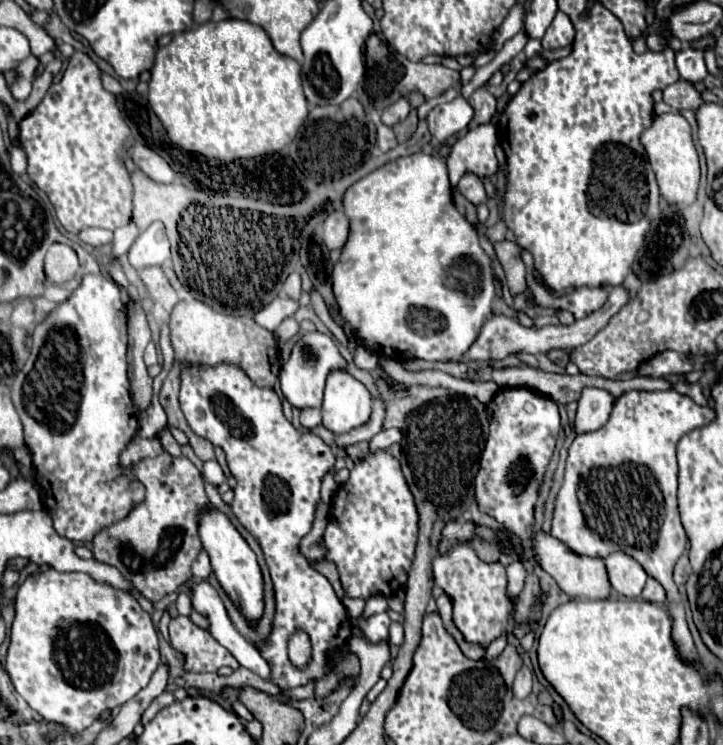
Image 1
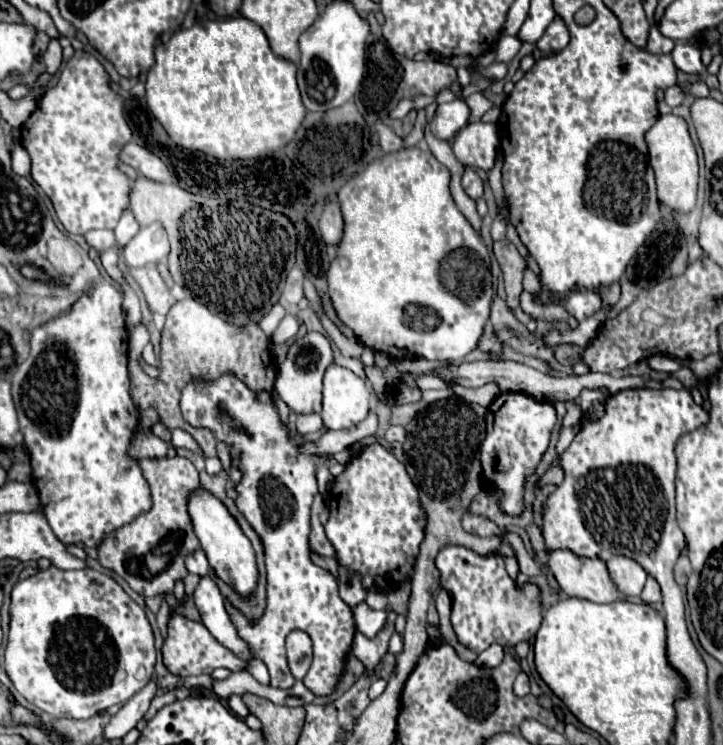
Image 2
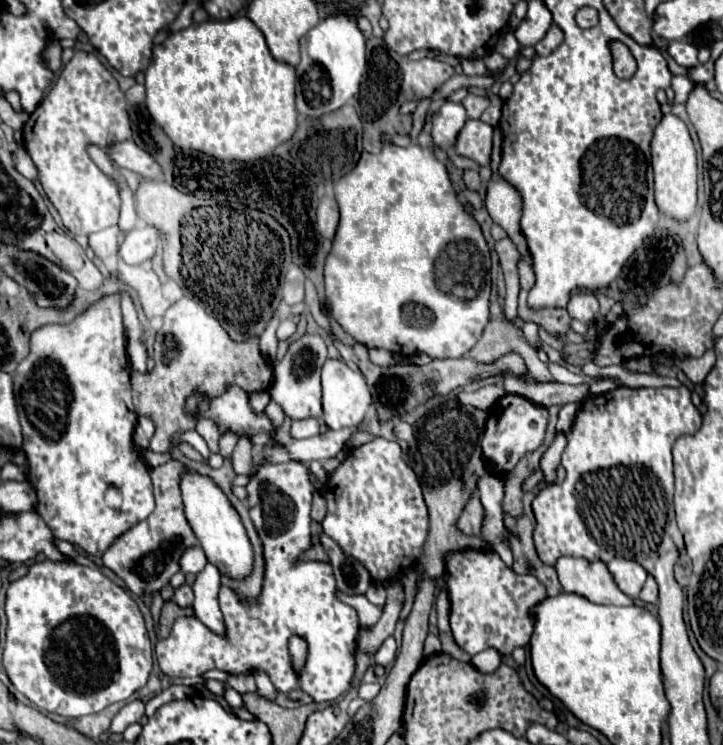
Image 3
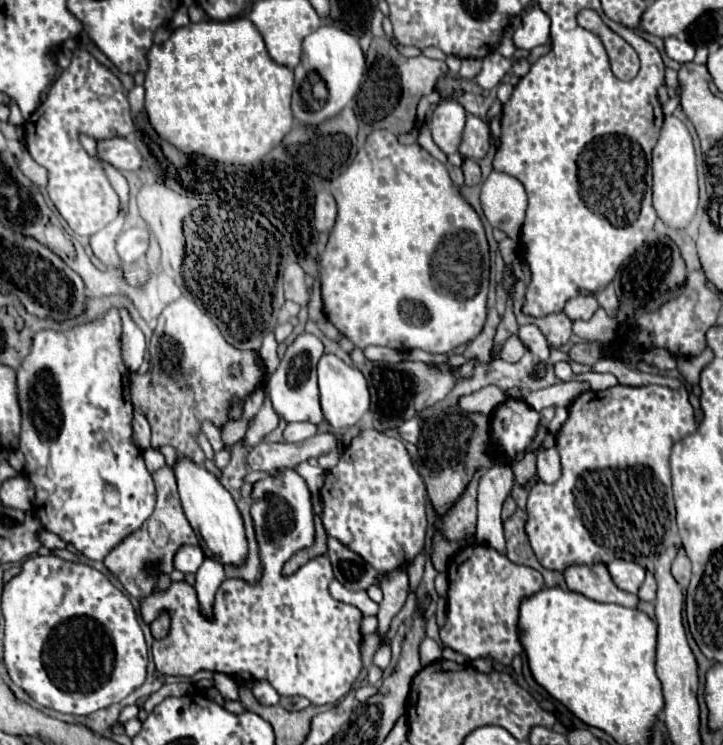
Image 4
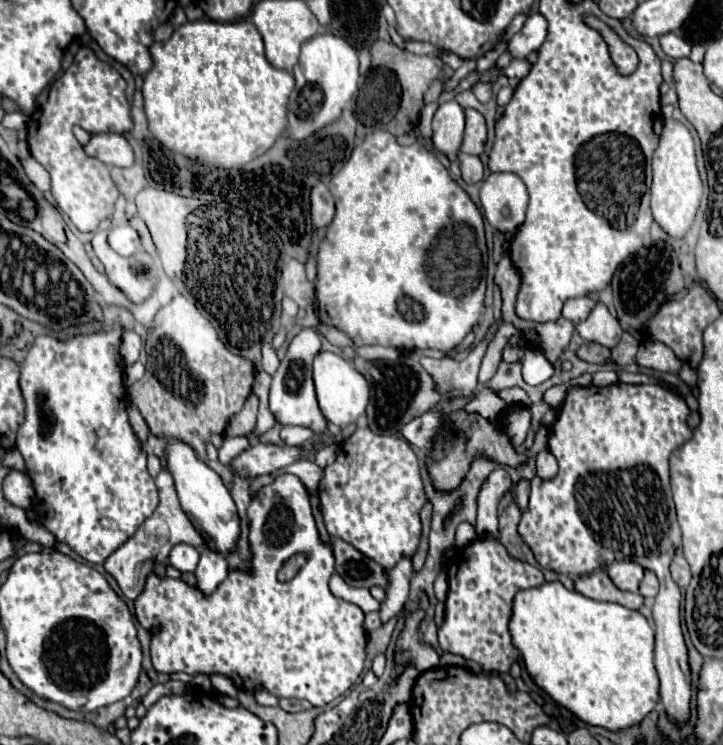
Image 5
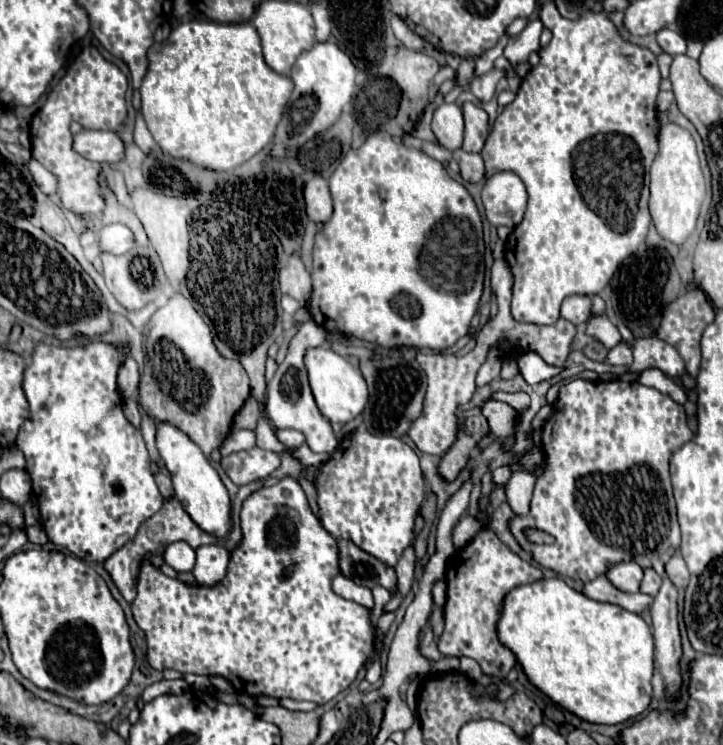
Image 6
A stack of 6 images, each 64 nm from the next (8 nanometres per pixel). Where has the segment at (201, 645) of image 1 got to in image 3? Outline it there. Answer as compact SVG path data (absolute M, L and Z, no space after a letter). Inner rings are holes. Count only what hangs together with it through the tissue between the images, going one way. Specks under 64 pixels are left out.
M230 386L220 398L206 400L200 396L190 396L186 408L198 412L204 418L210 418L222 424L226 430L232 430L242 436L250 436L254 444L270 444L274 428L264 414L256 414L248 404L248 392L238 386ZM290 462L290 464L268 464L266 468L258 468L258 470L256 470L256 474L252 476L252 480L250 480L250 484L248 484L246 488L248 488L248 502L250 502L250 508L260 508L260 510L264 512L264 514L250 514L250 518L252 518L252 522L254 522L254 526L256 526L256 530L258 530L258 536L260 536L260 540L262 540L262 546L264 546L266 572L264 572L264 584L262 584L260 596L254 598L254 600L244 600L244 598L240 598L232 588L222 586L218 600L220 600L220 610L222 610L222 616L224 616L224 628L226 628L224 636L220 636L220 634L212 632L210 628L206 628L196 616L186 616L186 618L182 618L182 620L176 620L176 622L174 622L174 628L172 628L172 632L170 632L170 636L168 636L166 640L158 640L158 642L156 642L156 660L158 660L158 666L160 666L160 670L162 670L166 676L170 676L170 678L176 678L176 676L180 676L180 678L182 678L182 676L200 676L202 672L214 670L214 668L224 670L224 672L228 672L228 674L244 674L244 672L262 670L262 672L266 672L266 674L270 676L270 680L272 680L272 684L276 686L278 692L302 690L302 692L310 694L314 702L330 702L330 700L336 700L338 696L342 696L342 694L350 688L350 682L352 682L352 676L354 676L354 670L356 670L356 660L354 660L354 656L356 656L356 636L358 636L358 628L360 628L360 626L358 626L358 614L354 612L354 608L350 608L348 604L344 604L344 602L340 602L340 600L336 598L336 580L334 580L330 562L298 564L298 556L300 556L304 550L308 550L310 544L312 544L310 504L312 504L314 486L312 486L312 480L310 480L310 470L308 470L304 464L294 464L294 462ZM292 636L300 636L300 638L306 640L306 644L308 644L308 654L306 654L306 656L308 656L308 658L306 658L308 662L304 664L304 668L302 668L300 674L292 668L292 662L288 662L288 658L290 658L288 640L290 640Z

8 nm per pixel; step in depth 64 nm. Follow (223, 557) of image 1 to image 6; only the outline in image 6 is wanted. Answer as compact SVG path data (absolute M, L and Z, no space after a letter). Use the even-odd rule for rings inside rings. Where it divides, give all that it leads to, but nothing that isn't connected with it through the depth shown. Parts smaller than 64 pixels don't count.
M162 420L156 422L156 448L170 472L170 478L174 484L174 494L180 500L180 504L184 506L184 510L190 514L190 518L202 530L212 532L214 536L224 540L224 536L230 532L230 526L232 526L230 498L228 498L228 490L222 484L218 472L210 466L210 462L206 460L202 450L182 430L178 430L170 422L162 422Z

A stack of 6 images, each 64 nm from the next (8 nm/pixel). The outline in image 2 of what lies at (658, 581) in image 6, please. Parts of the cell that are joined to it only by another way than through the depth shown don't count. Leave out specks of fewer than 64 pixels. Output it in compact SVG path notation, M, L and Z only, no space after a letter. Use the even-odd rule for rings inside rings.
M652 576L646 580L646 586L644 586L640 598L642 598L646 604L658 604L658 602L660 602L660 588L658 588L658 582L656 582Z

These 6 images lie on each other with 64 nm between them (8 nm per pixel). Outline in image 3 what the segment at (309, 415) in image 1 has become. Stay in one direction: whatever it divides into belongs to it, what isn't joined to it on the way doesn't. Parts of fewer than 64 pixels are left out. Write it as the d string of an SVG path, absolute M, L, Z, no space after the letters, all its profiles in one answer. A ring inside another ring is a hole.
M294 420L290 426L290 436L300 440L300 438L310 438L320 432L318 420Z

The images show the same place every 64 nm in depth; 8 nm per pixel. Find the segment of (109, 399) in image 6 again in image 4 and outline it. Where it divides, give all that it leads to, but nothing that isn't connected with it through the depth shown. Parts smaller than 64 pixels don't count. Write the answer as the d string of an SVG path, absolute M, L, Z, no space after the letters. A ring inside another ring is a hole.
M112 308L102 320L74 326L68 332L54 332L54 330L42 330L34 336L34 344L30 354L24 358L24 362L18 368L18 398L22 408L22 432L20 432L20 450L26 458L26 470L24 474L36 488L36 512L42 526L56 536L60 536L66 544L72 544L78 552L82 552L90 560L104 560L106 554L118 546L126 536L130 536L134 530L138 530L148 516L154 510L156 504L156 490L154 480L150 472L144 466L144 454L132 440L132 402L130 402L130 388L128 388L128 370L122 362L120 352L120 334L122 334L122 320L116 308Z

